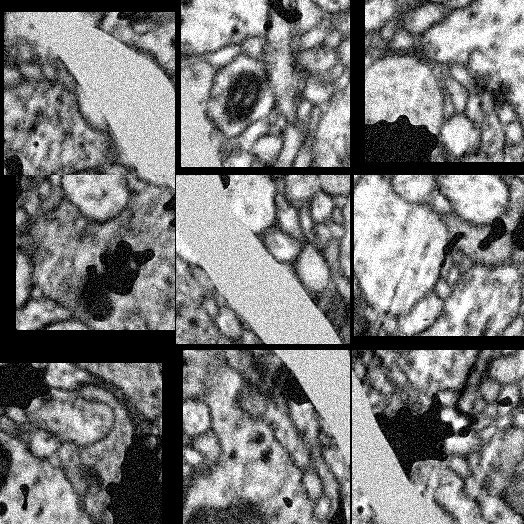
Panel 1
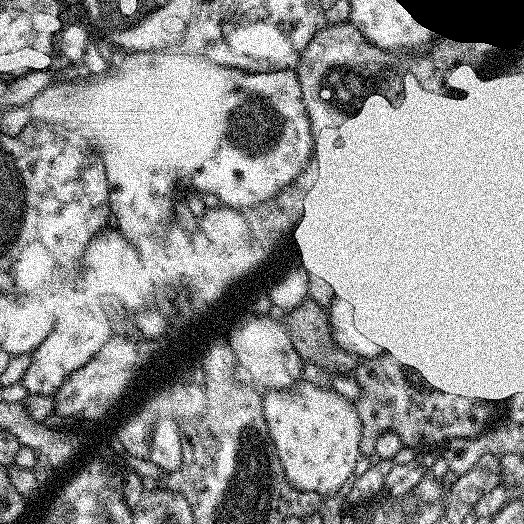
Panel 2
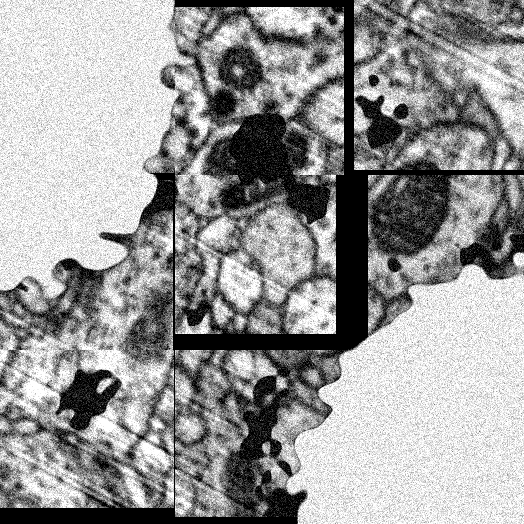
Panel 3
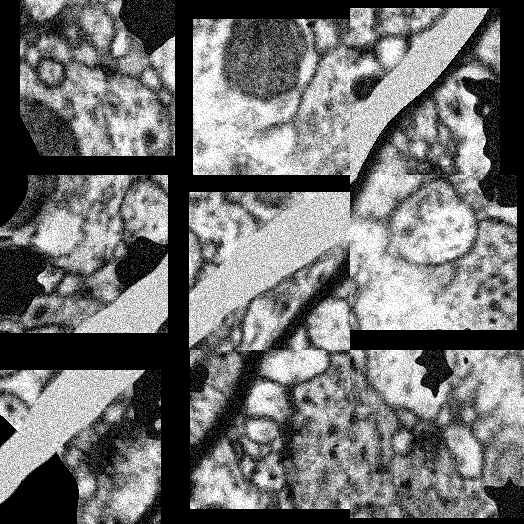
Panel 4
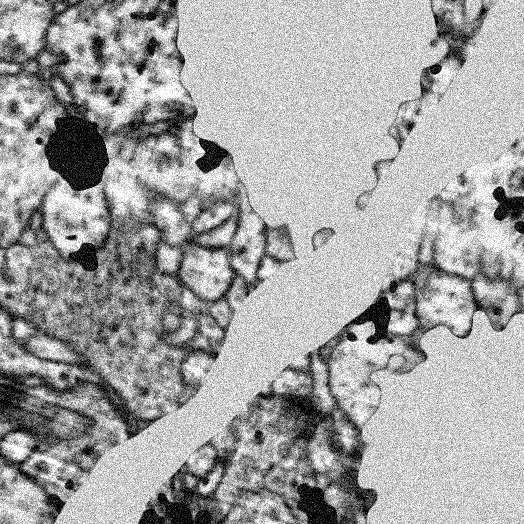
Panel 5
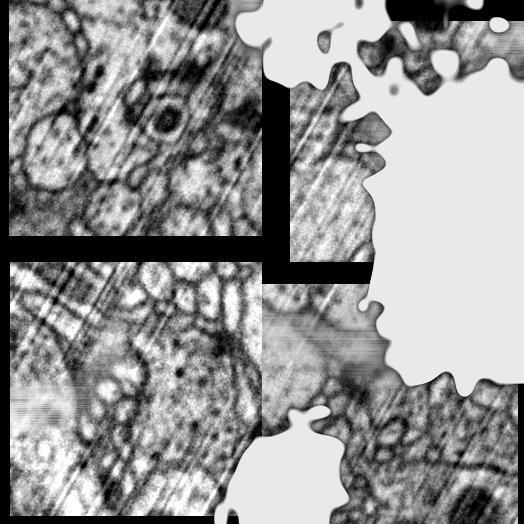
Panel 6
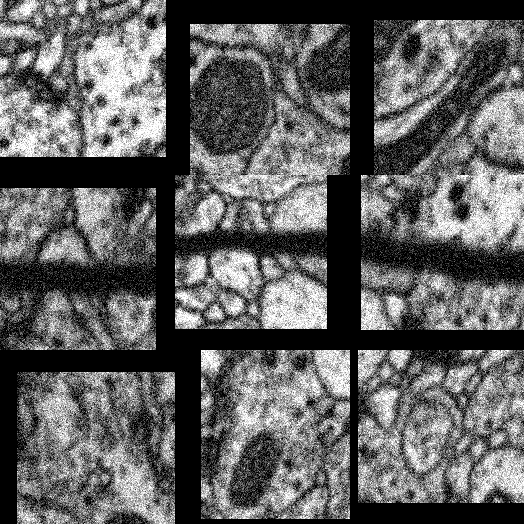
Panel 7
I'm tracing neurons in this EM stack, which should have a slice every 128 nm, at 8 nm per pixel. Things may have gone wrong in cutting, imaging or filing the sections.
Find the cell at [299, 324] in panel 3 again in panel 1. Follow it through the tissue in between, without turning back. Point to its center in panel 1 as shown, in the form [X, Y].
[476, 193]

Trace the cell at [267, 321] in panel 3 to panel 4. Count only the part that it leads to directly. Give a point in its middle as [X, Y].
[436, 277]

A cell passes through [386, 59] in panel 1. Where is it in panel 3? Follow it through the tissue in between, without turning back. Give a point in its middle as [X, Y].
[275, 235]

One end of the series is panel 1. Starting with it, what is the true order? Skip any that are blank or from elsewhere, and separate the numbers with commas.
1, 5, 6, 4, 7, 2, 3

